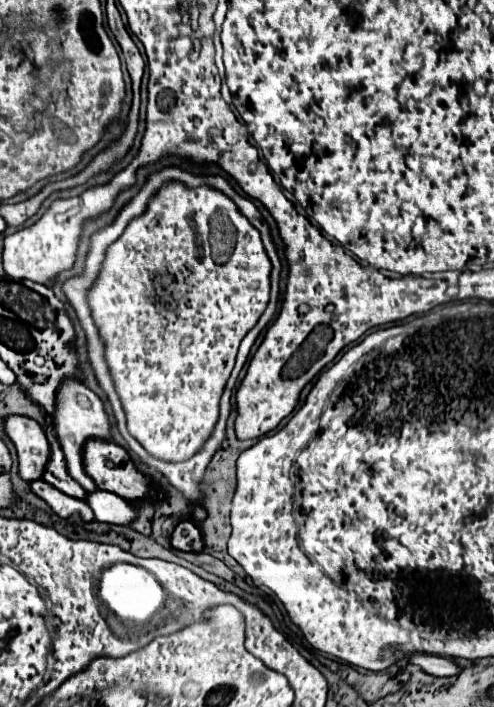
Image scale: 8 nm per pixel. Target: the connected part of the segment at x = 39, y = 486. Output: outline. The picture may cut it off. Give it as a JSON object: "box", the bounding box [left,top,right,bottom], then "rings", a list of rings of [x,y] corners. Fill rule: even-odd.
{"box":[30,479,94,521],"rings":[[[38,479],[38,481],[32,481],[30,483],[32,491],[44,499],[52,511],[58,515],[58,517],[72,517],[72,515],[80,515],[84,521],[92,521],[94,515],[92,515],[92,509],[82,501],[82,499],[76,499],[76,497],[70,497],[62,491],[58,491],[56,487],[48,485],[46,481]]]}

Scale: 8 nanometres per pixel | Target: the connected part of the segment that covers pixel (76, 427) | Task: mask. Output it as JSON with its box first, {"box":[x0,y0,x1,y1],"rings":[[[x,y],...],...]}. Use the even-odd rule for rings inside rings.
{"box":[52,375,110,491],"rings":[[[74,375],[70,377],[64,377],[56,389],[56,401],[54,401],[54,413],[52,413],[52,419],[54,419],[54,431],[56,431],[56,437],[58,437],[58,443],[64,451],[64,459],[66,459],[66,469],[68,473],[72,475],[72,479],[76,479],[86,491],[92,491],[96,489],[96,485],[92,483],[92,479],[88,479],[84,475],[84,467],[82,467],[82,461],[80,461],[80,445],[84,445],[84,439],[90,439],[90,437],[106,437],[110,439],[110,425],[108,425],[108,417],[104,413],[104,407],[102,407],[102,401],[96,393],[92,393],[82,381],[78,381]],[[78,395],[86,395],[88,397],[88,407],[82,407],[80,401],[78,401]]]}

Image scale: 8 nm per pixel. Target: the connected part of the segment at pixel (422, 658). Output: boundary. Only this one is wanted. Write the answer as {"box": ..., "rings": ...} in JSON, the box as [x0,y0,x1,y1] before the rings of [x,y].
{"box":[410,655,460,677],"rings":[[[412,655],[410,663],[422,667],[426,673],[430,673],[434,677],[450,677],[460,671],[454,661],[444,659],[444,657],[436,657],[436,655]]]}

